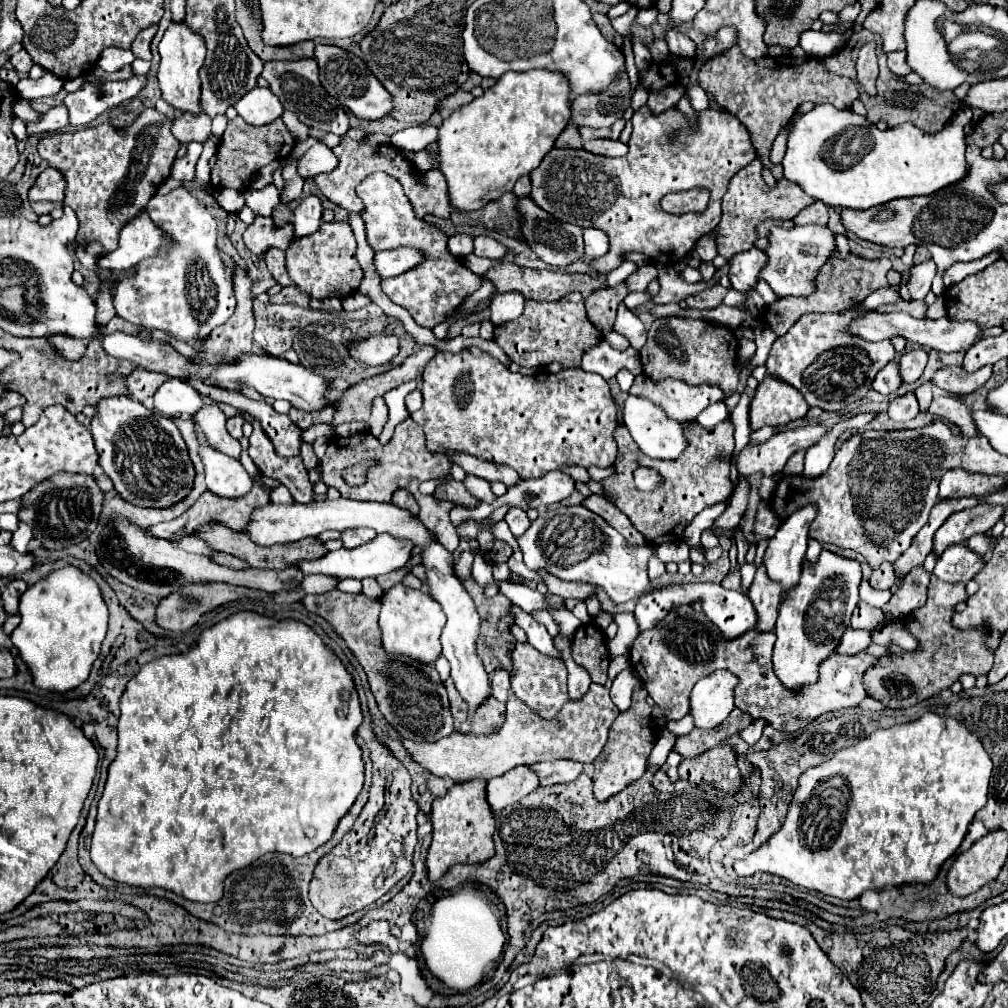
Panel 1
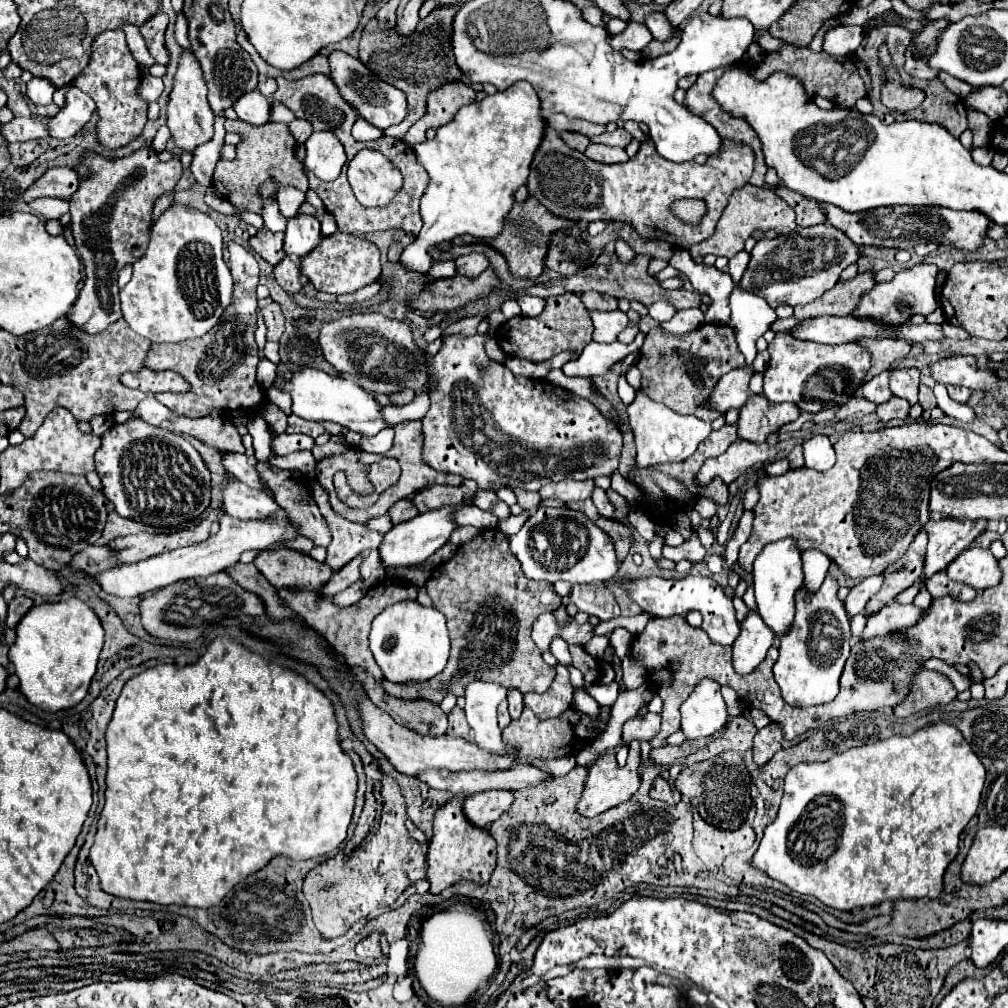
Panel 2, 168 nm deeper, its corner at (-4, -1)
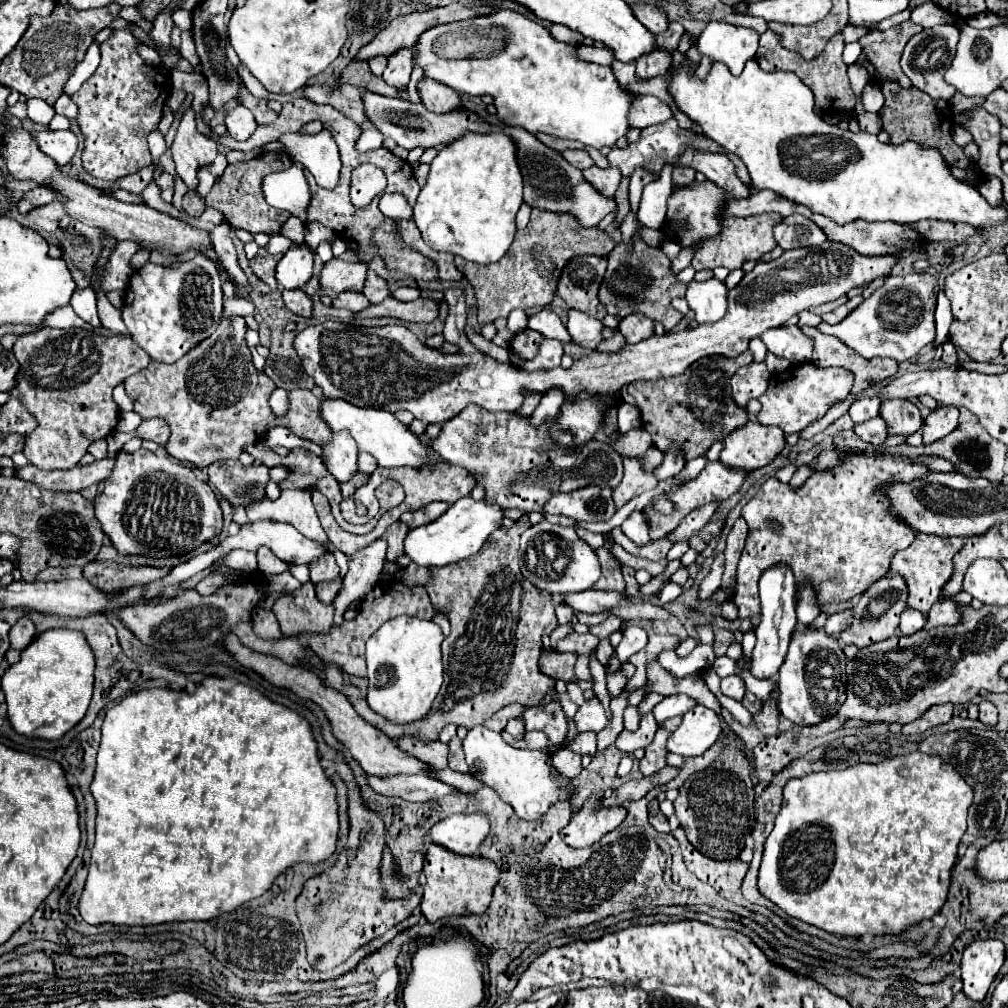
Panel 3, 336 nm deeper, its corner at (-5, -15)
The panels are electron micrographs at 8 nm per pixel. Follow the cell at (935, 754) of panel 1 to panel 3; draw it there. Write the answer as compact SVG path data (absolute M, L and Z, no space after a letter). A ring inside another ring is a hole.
M925 753L789 779L775 827L765 841L759 891L785 913L835 935L901 933L917 921L931 919L943 907L971 803L973 789L955 767L939 755ZM903 769L907 775L901 775Z

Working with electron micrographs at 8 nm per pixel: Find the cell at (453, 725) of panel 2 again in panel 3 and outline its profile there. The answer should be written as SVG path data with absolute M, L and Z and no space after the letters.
M455 735L451 741L449 741L449 767L453 771L461 771L461 773L467 773L469 767L465 763L465 755L463 755L463 745L461 745L461 739Z

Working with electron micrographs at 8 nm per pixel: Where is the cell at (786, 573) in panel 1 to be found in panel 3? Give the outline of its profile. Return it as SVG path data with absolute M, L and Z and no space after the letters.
M771 565L767 571L763 571L761 579L759 579L759 597L761 597L761 623L755 629L757 635L757 645L753 649L751 655L751 675L755 675L757 679L769 679L773 675L777 675L779 667L785 661L787 649L789 649L789 641L791 641L791 631L797 625L797 617L795 617L795 577L791 567L787 565Z

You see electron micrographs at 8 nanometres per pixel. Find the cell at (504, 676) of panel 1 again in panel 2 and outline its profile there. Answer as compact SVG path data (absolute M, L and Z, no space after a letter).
M510 689L510 691L508 691L508 711L510 711L512 721L520 717L522 707L524 707L524 703L522 703L522 693L518 693L516 689Z

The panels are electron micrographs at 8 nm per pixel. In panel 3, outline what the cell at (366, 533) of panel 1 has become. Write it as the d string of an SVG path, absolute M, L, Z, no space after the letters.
M343 577L339 579L333 579L331 583L317 583L317 597L323 601L323 603L331 603L337 595L337 591L341 589L341 583L343 583Z

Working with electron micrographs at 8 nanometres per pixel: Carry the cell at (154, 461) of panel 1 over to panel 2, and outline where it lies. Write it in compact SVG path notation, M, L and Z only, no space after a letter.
M142 419L112 425L102 435L96 473L102 481L102 493L120 517L158 529L180 527L198 519L212 499L210 471L200 453L182 435L152 427Z

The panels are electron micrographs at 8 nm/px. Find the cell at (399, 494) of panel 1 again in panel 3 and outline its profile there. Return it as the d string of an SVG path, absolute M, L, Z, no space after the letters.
M395 521L387 531L385 531L385 539L389 543L387 549L387 561L395 561L399 555L403 555L403 539L409 533L409 527L403 521Z

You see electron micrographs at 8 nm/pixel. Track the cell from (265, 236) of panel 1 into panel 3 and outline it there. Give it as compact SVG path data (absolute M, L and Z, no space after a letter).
M259 255L259 257L255 257L255 259L249 261L249 267L271 289L277 289L277 283L275 283L275 267L277 267L279 259L281 259L281 255Z

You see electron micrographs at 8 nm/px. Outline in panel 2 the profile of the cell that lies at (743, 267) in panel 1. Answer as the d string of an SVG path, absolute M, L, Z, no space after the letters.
M740 251L740 253L728 263L728 271L732 269L732 281L734 281L734 283L740 281L742 273L744 273L746 267L748 267L748 261L750 261L750 255L748 255L746 251Z

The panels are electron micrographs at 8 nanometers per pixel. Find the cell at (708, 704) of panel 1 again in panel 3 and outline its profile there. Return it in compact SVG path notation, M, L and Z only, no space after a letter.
M695 705L683 715L681 725L667 741L667 749L683 757L703 755L717 741L719 733L721 717L703 705Z

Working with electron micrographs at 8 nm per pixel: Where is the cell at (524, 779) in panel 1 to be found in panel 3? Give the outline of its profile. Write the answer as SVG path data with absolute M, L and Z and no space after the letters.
M459 813L433 825L427 841L439 843L453 853L477 855L479 845L489 835L489 827L487 813Z

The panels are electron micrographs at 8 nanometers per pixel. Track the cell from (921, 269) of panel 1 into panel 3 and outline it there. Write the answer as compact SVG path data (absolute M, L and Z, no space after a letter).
M911 273L905 277L885 277L885 285L879 287L869 299L865 299L855 311L849 313L847 319L843 319L837 325L821 323L817 325L819 331L825 335L833 335L839 341L843 341L847 347L851 347L855 353L859 353L865 359L871 357L889 357L895 361L909 361L913 359L925 345L935 343L935 303L937 303L937 291L939 285L935 277L927 273Z

